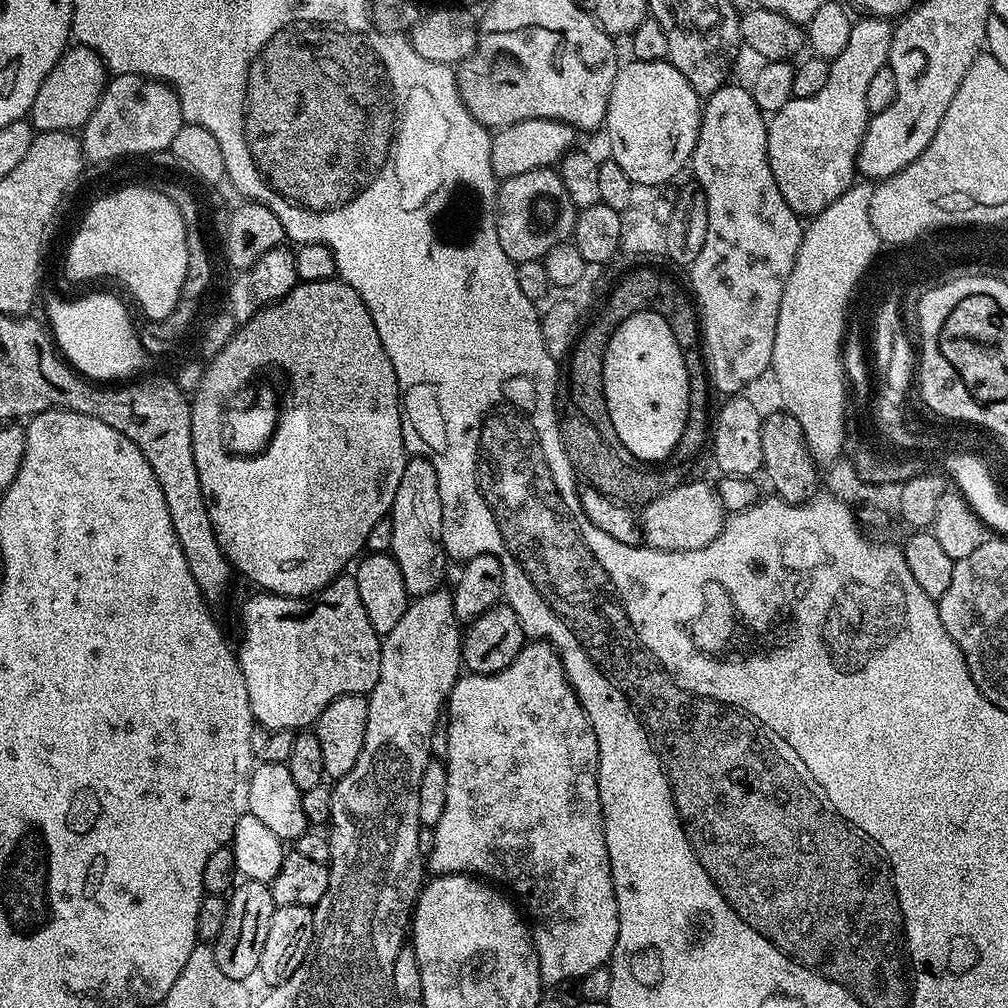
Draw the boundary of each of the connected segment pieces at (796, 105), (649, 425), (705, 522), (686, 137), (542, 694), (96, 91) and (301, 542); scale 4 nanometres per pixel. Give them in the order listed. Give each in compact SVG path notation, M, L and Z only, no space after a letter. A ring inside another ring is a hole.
M865 15L857 19L850 30L850 38L846 41L846 50L838 54L829 63L830 78L826 78L826 86L814 94L814 98L794 98L782 106L782 110L771 113L768 125L768 161L770 170L774 170L774 182L778 182L778 190L782 190L782 198L786 198L786 206L794 210L801 218L817 216L830 202L838 202L842 194L851 188L857 179L856 155L862 146L862 138L868 129L870 113L866 106L866 89L877 70L882 70L888 63L890 42L894 24L883 16Z
M632 312L617 324L608 339L604 351L602 366L604 379L604 401L612 419L612 428L616 431L616 440L633 461L664 460L671 457L678 446L678 438L682 438L682 430L686 430L688 417L688 371L682 350L674 338L674 330L670 330L668 319L657 312Z
M692 480L677 488L669 487L660 496L653 496L650 503L643 505L639 522L643 529L643 543L647 547L663 552L685 552L710 546L723 530L725 519L719 491L713 485L711 488L700 480Z
M629 59L627 63L617 67L602 125L603 131L608 131L608 148L612 151L609 152L610 159L626 170L633 185L664 186L672 182L683 168L685 171L689 167L700 129L702 98L694 94L694 86L690 86L690 82L686 82L686 78L682 78L682 74L678 74L676 67L668 63L667 59L654 62Z
M528 642L518 654L518 658L514 658L514 662L506 666L506 670L498 670L494 674L485 676L461 675L456 685L452 687L452 693L448 696L446 724L447 720L446 810L442 810L442 818L438 818L436 827L433 828L434 848L426 857L427 871L438 876L471 874L485 881L495 882L507 889L509 893L517 892L520 895L519 903L522 908L522 903L524 903L523 911L530 917L532 941L540 959L540 978L545 985L560 984L563 980L576 982L581 976L590 974L590 970L605 967L612 959L612 951L618 938L618 902L614 894L610 854L606 850L602 802L598 794L598 778L596 777L598 774L598 738L594 738L594 730L576 697L576 691L566 678L556 649L547 642Z
M72 46L64 51L60 61L46 74L46 82L38 86L38 94L32 103L30 123L37 133L72 132L83 129L94 114L100 96L104 93L106 69L104 61L94 50L83 46Z
M339 278L323 280L322 282L300 282L281 300L268 305L254 318L237 327L230 342L218 350L216 356L207 361L201 384L191 393L190 403L190 442L194 450L194 466L198 466L198 482L202 486L202 498L206 502L206 510L210 514L210 522L214 526L216 541L220 551L224 553L229 565L236 568L248 580L253 580L257 589L274 596L310 596L323 590L333 578L341 575L348 560L355 561L365 551L364 543L370 538L370 530L379 520L385 519L391 513L395 491L398 490L399 479L402 478L403 468L410 459L410 453L404 446L402 434L402 418L400 407L400 387L394 374L394 366L382 346L382 338L378 338L378 330L370 318L370 310L366 310L366 302ZM264 368L277 368L282 375L288 376L288 393L283 393L282 407L276 418L276 428L272 431L270 442L266 446L264 456L255 460L228 459L224 451L214 443L212 431L217 429L220 402L223 396L232 392L233 388L242 383L251 383L258 372Z

